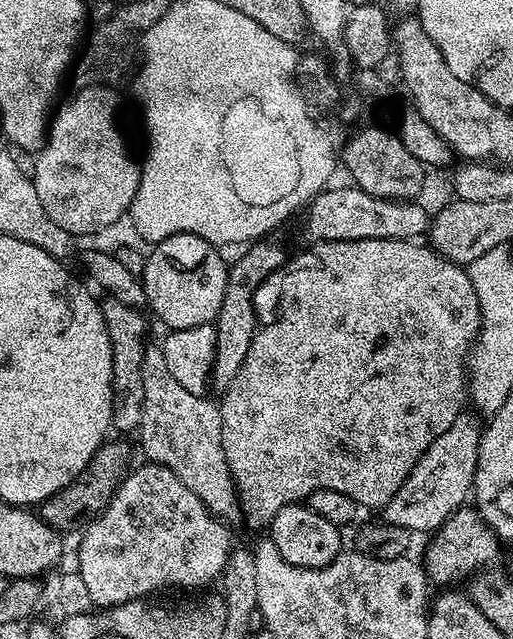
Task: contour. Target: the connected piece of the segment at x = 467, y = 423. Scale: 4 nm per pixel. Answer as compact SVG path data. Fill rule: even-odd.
M468 414L459 415L454 425L446 429L446 433L442 433L442 437L438 437L430 449L426 449L402 489L383 507L383 522L398 525L413 533L432 533L443 527L452 514L469 502L476 482L482 423L475 419L475 414Z

